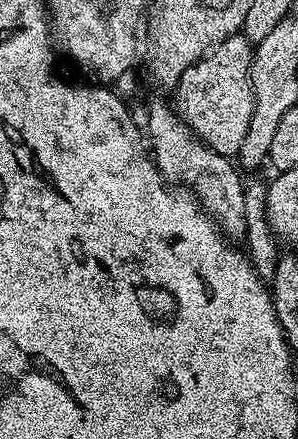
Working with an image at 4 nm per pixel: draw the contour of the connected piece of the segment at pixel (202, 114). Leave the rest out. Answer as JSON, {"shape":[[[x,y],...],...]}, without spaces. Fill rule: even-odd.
{"shape":[[[241,33],[223,39],[216,47],[211,48],[203,58],[189,65],[185,73],[179,78],[174,88],[173,107],[179,116],[191,126],[200,141],[209,145],[217,153],[228,157],[238,156],[241,144],[245,142],[245,133],[249,130],[249,121],[253,118],[255,98],[251,84],[251,57],[253,54],[252,43]]]}

